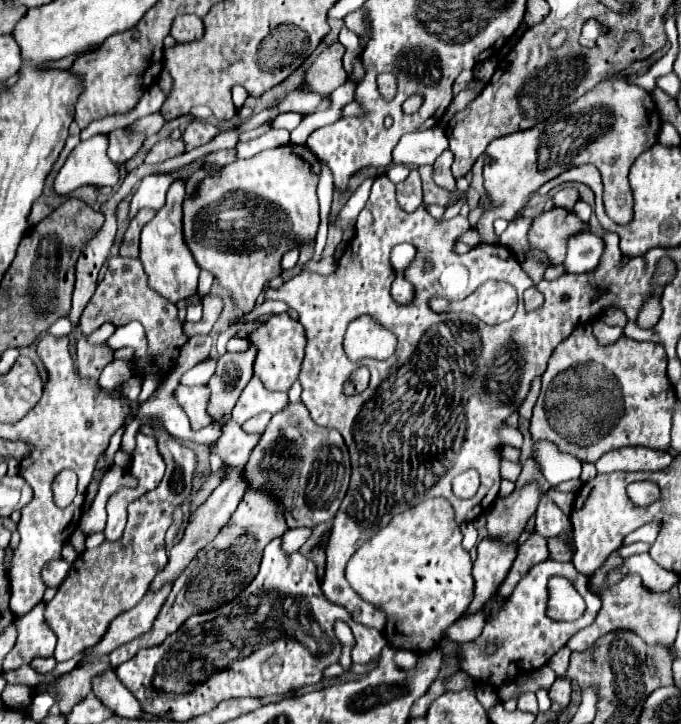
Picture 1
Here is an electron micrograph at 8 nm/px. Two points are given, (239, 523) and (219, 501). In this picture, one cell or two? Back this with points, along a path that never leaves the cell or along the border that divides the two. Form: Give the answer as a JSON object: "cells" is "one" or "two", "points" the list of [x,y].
{"cells":"two","points":[[206,546],[228,524],[232,514],[236,511],[238,504],[243,500],[244,494],[247,491]]}

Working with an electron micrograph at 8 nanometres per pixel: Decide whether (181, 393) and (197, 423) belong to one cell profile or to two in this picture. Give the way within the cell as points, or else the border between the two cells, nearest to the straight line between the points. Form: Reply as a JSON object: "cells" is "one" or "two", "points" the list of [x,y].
{"cells":"one","points":[[190,407]]}

